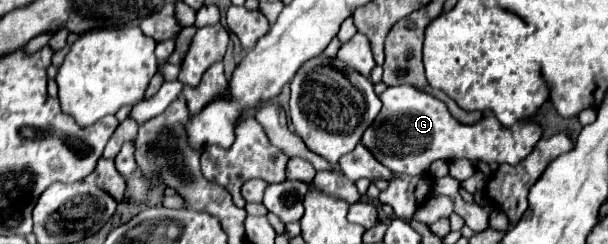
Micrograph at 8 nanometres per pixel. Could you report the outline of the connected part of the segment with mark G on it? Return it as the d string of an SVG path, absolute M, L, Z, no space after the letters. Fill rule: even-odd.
M408 84L386 88L380 94L380 100L382 110L374 124L364 132L362 144L368 146L376 160L380 160L392 172L404 172L410 176L426 172L434 160L452 162L458 158L470 158L474 164L478 160L488 164L518 164L530 154L542 134L540 126L530 120L504 128L490 112L484 112L484 118L472 126L462 124L448 112L444 102Z

